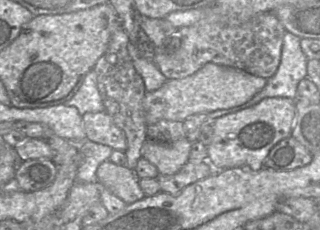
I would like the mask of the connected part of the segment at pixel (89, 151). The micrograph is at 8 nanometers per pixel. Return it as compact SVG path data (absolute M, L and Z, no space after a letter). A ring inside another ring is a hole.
M86 137L75 144L77 144L77 151L80 154L80 166L76 181L81 183L97 182L97 169L101 163L109 160L113 149L107 145L90 141Z

